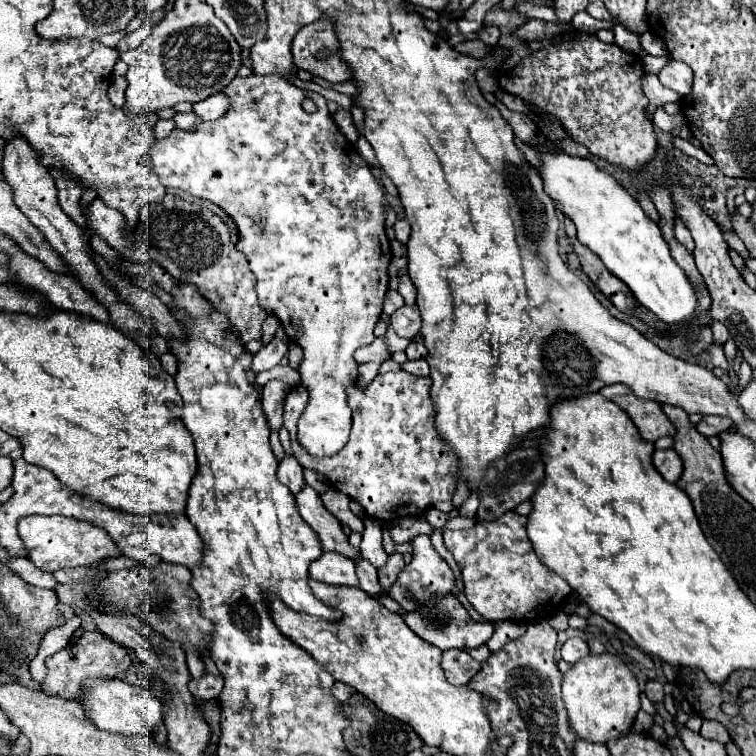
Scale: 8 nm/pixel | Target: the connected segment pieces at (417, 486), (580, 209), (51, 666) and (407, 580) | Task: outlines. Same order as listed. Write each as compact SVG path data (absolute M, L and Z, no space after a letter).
M406 371L378 375L364 391L360 391L358 387L352 385L348 389L348 403L352 407L352 417L354 417L350 441L338 455L326 457L326 459L310 457L302 449L302 445L298 445L298 415L302 415L302 411L306 409L308 391L302 385L296 385L284 401L284 427L290 431L294 457L298 459L298 463L302 467L310 467L310 469L322 473L324 477L328 477L328 481L338 491L342 491L348 497L352 497L354 501L358 501L366 515L376 517L380 521L394 521L398 517L416 515L416 511L422 513L426 507L434 505L436 501L452 499L452 495L456 491L456 481L452 479L456 459L450 451L446 451L446 445L442 443L442 439L438 437L438 433L434 429L434 407L430 401L430 385L432 385L430 377L416 377Z
M546 143L534 147L542 155L544 165L540 175L544 179L546 193L558 201L562 211L574 221L578 241L594 251L606 269L628 285L636 301L652 311L662 323L692 323L698 307L696 291L686 271L674 261L660 227L644 215L638 201L622 185L618 185L614 177L600 171L590 159L570 157L564 153L552 155L546 151Z
M84 633L78 641L70 643L68 647L60 649L58 653L46 659L46 679L42 681L40 689L46 695L58 695L60 699L80 699L82 683L88 679L116 679L122 671L130 667L130 657L124 647L110 641L102 633Z
M418 535L418 537L412 541L412 549L414 549L412 561L404 567L404 571L398 575L396 583L394 583L392 589L388 591L390 597L394 597L394 599L400 603L402 609L414 609L414 603L416 603L416 601L424 601L424 599L428 599L428 597L432 597L432 595L452 593L452 587L454 587L452 569L450 569L448 563L438 555L438 551L432 547L428 535Z

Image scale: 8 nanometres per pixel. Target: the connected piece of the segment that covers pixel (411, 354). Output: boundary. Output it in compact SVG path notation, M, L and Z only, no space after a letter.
M412 341L408 347L406 347L406 355L408 359L426 359L426 347L420 343L420 341Z

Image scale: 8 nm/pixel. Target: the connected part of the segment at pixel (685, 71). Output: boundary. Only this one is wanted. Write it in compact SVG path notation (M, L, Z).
M670 61L660 73L660 83L672 91L676 91L680 97L688 95L692 89L692 69L682 61Z

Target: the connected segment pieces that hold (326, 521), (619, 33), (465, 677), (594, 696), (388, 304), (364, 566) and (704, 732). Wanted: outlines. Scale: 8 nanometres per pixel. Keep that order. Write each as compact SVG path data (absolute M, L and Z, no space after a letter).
M304 485L300 493L296 493L296 505L302 519L318 533L322 551L336 551L350 559L354 559L354 549L348 543L348 537L342 531L340 521L326 511L322 505L322 497L310 485Z
M616 25L612 28L615 36L615 43L623 50L639 53L641 49L639 37L625 29L623 26Z
M458 649L444 651L442 669L452 685L466 685L478 673L480 667L482 665L476 659L472 659L466 651L458 651Z
M608 651L602 655L586 655L564 673L562 699L576 733L582 739L594 743L606 743L610 739L626 735L636 713L640 711L640 687L634 673L618 655Z
M388 291L386 293L386 297L384 297L384 313L386 315L392 315L396 309L400 309L404 305L404 299L402 299L402 295L398 293L398 291Z
M362 555L356 559L356 573L360 579L360 589L364 589L372 597L378 597L378 593L382 591L382 587L378 583L378 571Z
M704 719L702 729L700 729L700 735L702 735L702 737L706 737L706 739L720 741L720 743L724 743L724 745L730 741L728 731L726 731L718 721L708 721L708 719Z

